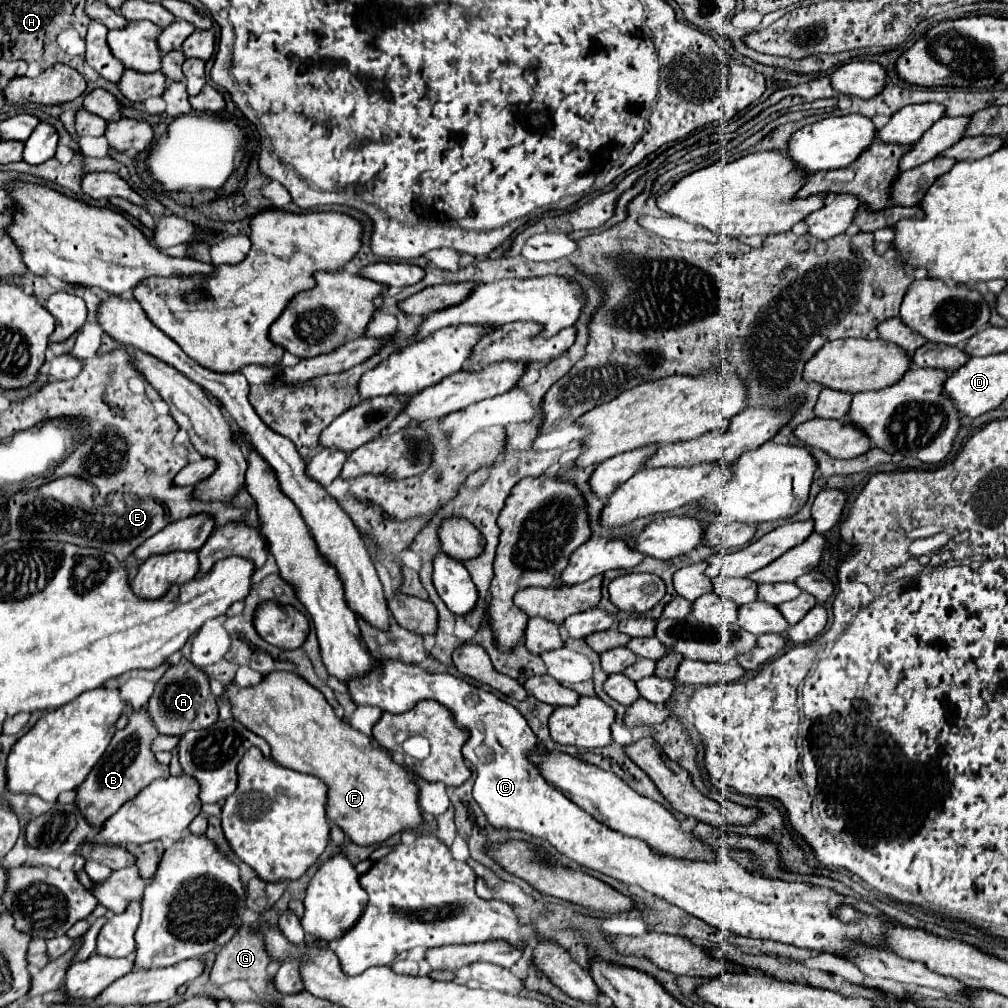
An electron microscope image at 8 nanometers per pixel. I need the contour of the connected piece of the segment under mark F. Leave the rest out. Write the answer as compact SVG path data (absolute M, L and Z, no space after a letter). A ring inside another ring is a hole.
M268 673L258 685L240 687L230 683L224 687L222 697L232 707L232 717L240 721L248 731L266 739L272 749L272 759L282 767L288 767L298 773L308 773L318 777L328 787L326 817L336 823L356 845L374 845L390 839L394 833L404 829L416 829L422 823L422 813L418 807L418 785L408 777L408 771L394 763L392 757L380 749L372 747L370 739L352 729L344 719L338 719L334 709L328 705L324 695L306 683L296 673Z

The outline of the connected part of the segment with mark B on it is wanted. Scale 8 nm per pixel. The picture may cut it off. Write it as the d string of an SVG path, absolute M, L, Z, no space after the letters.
M130 707L128 725L122 731L116 731L100 763L96 763L96 767L92 769L92 775L88 775L88 779L76 789L76 807L94 829L100 829L104 821L118 811L120 805L136 797L150 781L170 775L168 765L160 765L150 751L150 743L156 737L158 731L156 727L152 727L152 719L148 719L148 713L132 711Z

